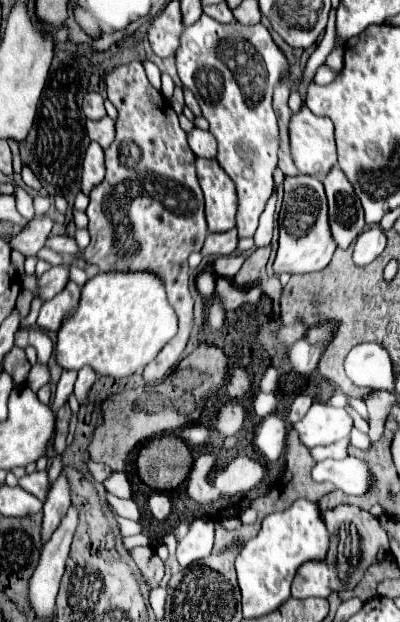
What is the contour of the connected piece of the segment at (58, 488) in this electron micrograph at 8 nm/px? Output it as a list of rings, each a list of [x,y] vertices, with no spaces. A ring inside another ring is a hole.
[[[61,474],[57,478],[57,482],[53,484],[51,492],[47,494],[47,500],[45,500],[45,506],[43,506],[43,524],[41,524],[43,544],[51,538],[51,532],[55,532],[55,528],[59,528],[59,520],[63,520],[69,506],[71,506],[69,482]]]

